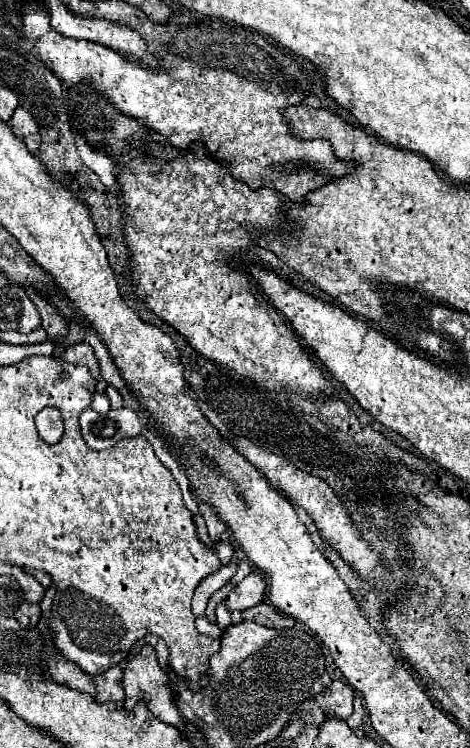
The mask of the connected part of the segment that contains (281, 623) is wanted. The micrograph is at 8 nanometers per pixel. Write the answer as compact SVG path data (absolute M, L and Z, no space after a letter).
M261 602L259 606L253 606L245 612L241 612L241 616L243 616L243 620L251 620L251 622L257 622L257 624L267 626L267 628L293 628L293 624L295 624L293 618L279 614L267 602Z

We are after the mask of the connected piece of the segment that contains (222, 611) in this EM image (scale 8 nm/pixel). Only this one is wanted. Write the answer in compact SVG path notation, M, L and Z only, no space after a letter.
M217 604L215 614L217 614L217 626L219 626L221 630L225 630L225 628L231 624L231 612L229 612L223 604Z

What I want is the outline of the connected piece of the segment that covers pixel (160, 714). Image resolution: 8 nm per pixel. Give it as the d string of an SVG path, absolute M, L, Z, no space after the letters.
M145 644L137 654L133 654L125 668L123 668L123 680L121 680L121 686L125 690L125 710L131 712L133 706L137 704L137 700L145 700L147 708L153 712L155 718L163 720L165 724L171 724L175 728L179 728L181 732L185 732L185 720L183 716L179 714L177 710L177 704L175 704L175 692L171 688L171 682L167 678L167 674L159 668L157 664L157 656L155 656L155 650L151 644Z

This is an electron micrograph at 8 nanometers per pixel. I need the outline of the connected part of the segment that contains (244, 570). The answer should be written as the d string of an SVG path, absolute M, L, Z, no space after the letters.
M239 560L237 562L237 572L233 574L233 580L229 580L229 584L233 584L233 586L237 586L247 574L251 572L251 566L249 566L249 562L247 560Z

